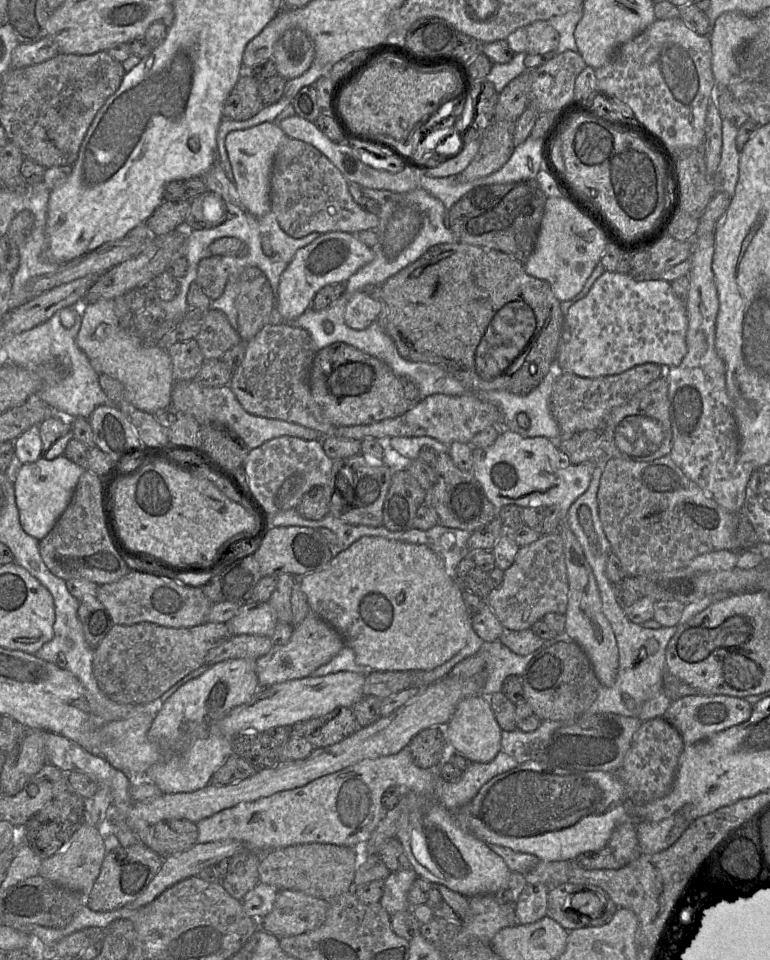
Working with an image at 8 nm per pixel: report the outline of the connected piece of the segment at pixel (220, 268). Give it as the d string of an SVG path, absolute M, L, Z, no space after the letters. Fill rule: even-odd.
M216 256L199 262L196 282L210 300L216 300L223 294L228 279L228 266Z

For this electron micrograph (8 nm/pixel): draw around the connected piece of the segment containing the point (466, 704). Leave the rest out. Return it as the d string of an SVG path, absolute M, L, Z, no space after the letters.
M475 695L464 698L456 706L455 712L445 728L447 744L451 750L460 752L472 763L489 763L501 751L501 733L488 698Z

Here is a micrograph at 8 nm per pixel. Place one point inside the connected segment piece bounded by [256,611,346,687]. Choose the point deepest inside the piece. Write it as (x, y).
(313, 643)

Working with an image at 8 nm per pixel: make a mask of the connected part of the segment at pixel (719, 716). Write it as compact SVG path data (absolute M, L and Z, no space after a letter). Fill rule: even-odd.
M689 695L672 701L663 717L679 731L685 745L690 745L747 721L751 712L752 706L744 698L726 695Z

